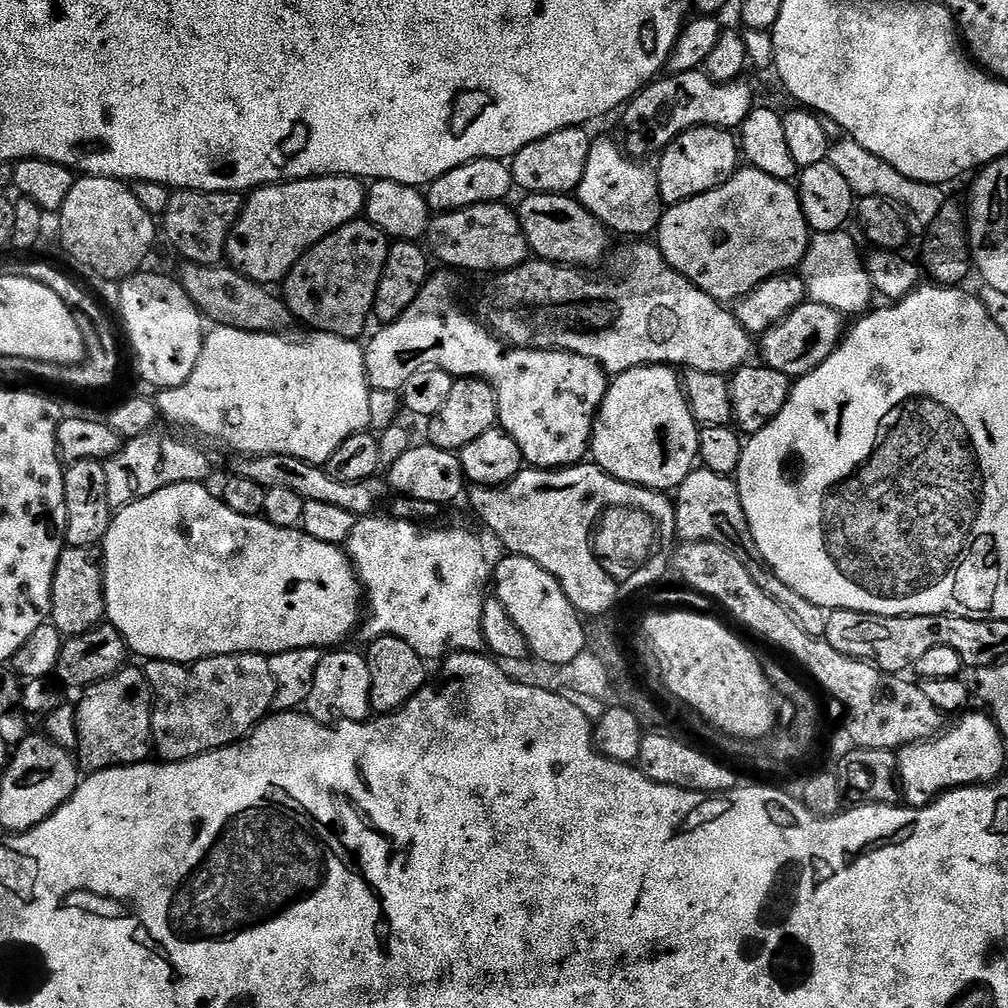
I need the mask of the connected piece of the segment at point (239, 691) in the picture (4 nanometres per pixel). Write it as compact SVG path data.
M236 652L233 656L209 656L207 660L198 660L190 664L176 664L172 660L153 660L147 665L146 675L152 686L154 703L152 706L152 743L154 752L161 761L189 760L200 756L203 752L210 752L213 748L225 748L243 740L261 720L273 711L276 703L276 683L274 674L270 674L270 659L267 655L258 652Z

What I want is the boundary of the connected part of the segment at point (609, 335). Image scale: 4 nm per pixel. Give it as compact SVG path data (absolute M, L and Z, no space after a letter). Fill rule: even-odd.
M636 242L633 248L628 248L612 264L612 269L605 276L592 276L588 280L587 271L581 270L576 266L565 266L563 264L554 264L551 260L542 260L539 258L529 259L509 272L501 272L493 275L492 280L484 288L484 293L480 296L480 301L476 304L475 315L481 324L492 333L493 336L503 340L505 345L513 348L547 348L549 350L559 350L562 352L573 352L582 354L582 358L590 358L604 367L605 372L609 374L619 374L629 372L635 368L642 368L645 364L663 364L665 366L677 366L684 364L685 369L693 368L699 372L709 372L724 376L736 371L737 368L745 367L748 360L754 356L754 340L748 335L748 331L742 327L736 320L735 313L728 309L728 312L721 301L710 298L698 286L691 284L681 272L676 272L670 265L664 261L664 255L660 253L659 247L652 242Z

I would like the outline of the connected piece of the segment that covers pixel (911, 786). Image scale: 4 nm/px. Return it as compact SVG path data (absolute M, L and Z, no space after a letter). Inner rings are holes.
M968 710L959 718L947 725L944 731L930 740L920 740L916 744L908 744L896 752L896 771L902 785L902 796L911 807L925 808L942 792L952 788L972 788L975 784L991 784L1005 775L1004 744L1006 737L1000 733L1000 727L993 722L987 711L972 712Z

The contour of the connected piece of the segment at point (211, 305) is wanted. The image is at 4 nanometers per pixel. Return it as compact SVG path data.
M201 264L179 265L178 283L184 287L186 294L196 303L196 309L213 325L221 328L237 328L247 332L271 332L288 330L294 324L292 311L275 291L265 285L256 284L231 266L202 266Z

